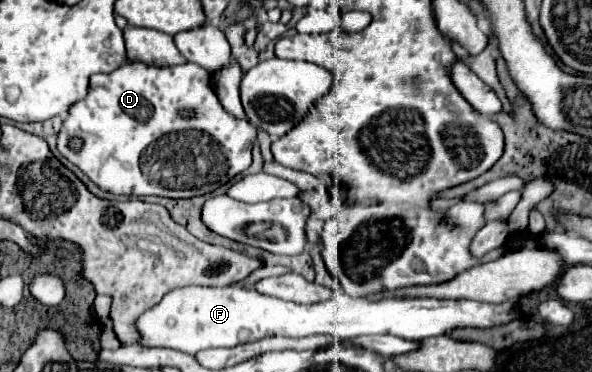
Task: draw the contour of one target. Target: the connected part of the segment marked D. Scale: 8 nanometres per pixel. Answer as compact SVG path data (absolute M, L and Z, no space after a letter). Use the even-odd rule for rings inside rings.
M131 62L117 72L97 74L91 78L89 96L69 110L69 118L57 138L59 152L77 164L99 188L113 194L125 196L167 196L167 198L193 198L215 192L217 188L229 184L237 174L245 172L253 158L251 150L257 140L257 128L249 120L239 120L231 116L219 102L213 86L211 74L197 64L181 66L147 66L143 62ZM71 138L81 140L81 148L71 148Z

